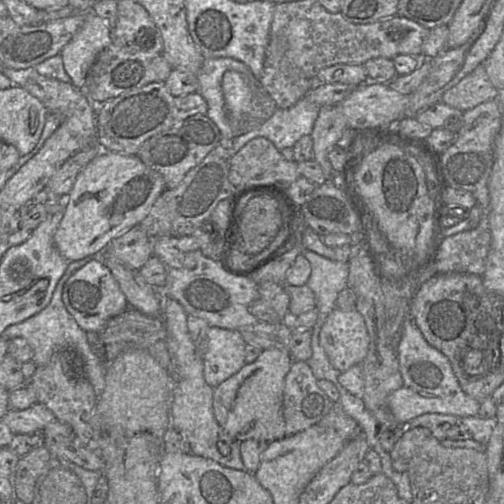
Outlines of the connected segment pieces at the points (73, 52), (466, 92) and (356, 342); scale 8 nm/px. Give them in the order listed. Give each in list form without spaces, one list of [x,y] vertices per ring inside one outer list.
[[[92,12],[82,14],[83,26],[60,52],[64,69],[78,88],[102,50],[111,42],[111,27],[106,21]]]
[[[483,64],[448,89],[441,97],[441,102],[465,112],[475,106],[495,99],[497,91],[492,85]]]
[[[335,308],[326,318],[319,343],[334,369],[347,371],[361,364],[369,348],[369,336],[363,317],[355,311]]]

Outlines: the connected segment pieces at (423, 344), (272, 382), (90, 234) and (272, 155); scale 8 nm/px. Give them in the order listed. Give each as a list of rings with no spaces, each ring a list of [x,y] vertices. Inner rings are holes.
[[[411,318],[403,323],[397,356],[403,386],[389,394],[387,403],[401,425],[425,413],[454,415],[458,418],[477,416],[481,402],[462,390],[449,359],[425,340]]]
[[[277,348],[264,349],[252,363],[245,364],[236,374],[214,388],[213,411],[219,425],[233,439],[271,442],[287,436],[282,415],[285,377],[292,358]]]
[[[103,151],[80,172],[68,193],[64,216],[54,235],[55,247],[67,262],[99,256],[114,239],[131,230],[147,216],[164,190],[163,176],[147,167],[138,156]]]
[[[264,137],[248,141],[230,158],[229,181],[238,189],[274,185],[287,188],[300,176],[297,162],[288,161]]]

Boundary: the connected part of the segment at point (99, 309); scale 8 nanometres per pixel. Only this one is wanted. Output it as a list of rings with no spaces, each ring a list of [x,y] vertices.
[[[99,257],[91,259],[72,274],[64,286],[62,300],[67,311],[85,332],[99,332],[111,318],[128,308],[125,295],[110,269]]]

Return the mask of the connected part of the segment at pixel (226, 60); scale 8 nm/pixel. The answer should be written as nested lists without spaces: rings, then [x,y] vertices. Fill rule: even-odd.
[[[217,57],[204,59],[197,74],[199,88],[195,92],[200,93],[206,100],[208,105],[206,115],[219,128],[221,138],[233,139],[257,128],[265,121],[248,119],[248,121],[230,123],[222,91],[222,78],[228,70],[239,72],[252,90],[262,87],[260,80],[255,78],[245,63],[231,57]]]

